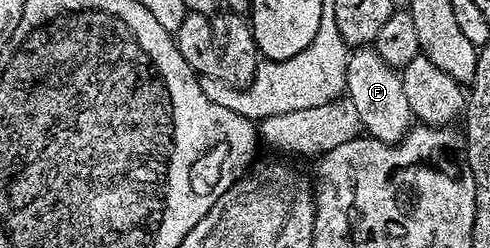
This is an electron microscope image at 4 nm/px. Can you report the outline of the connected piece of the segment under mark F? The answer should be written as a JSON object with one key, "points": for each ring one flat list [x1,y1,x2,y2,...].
{"points":[[359,46,347,58,346,99,357,106,362,131,386,144,398,144,413,124,409,101,405,99,403,77,375,53,374,47]]}

